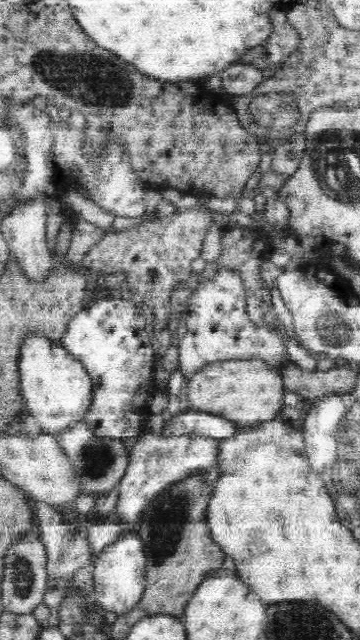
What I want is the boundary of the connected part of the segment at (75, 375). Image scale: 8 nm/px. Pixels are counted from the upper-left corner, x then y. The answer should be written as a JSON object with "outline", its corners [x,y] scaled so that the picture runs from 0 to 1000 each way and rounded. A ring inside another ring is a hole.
{"outline":[[[117,527],[83,528],[58,552],[53,588],[75,645],[106,658],[117,675],[164,684],[222,666],[247,647],[261,620],[258,592],[228,566],[169,539],[156,541]]]}

